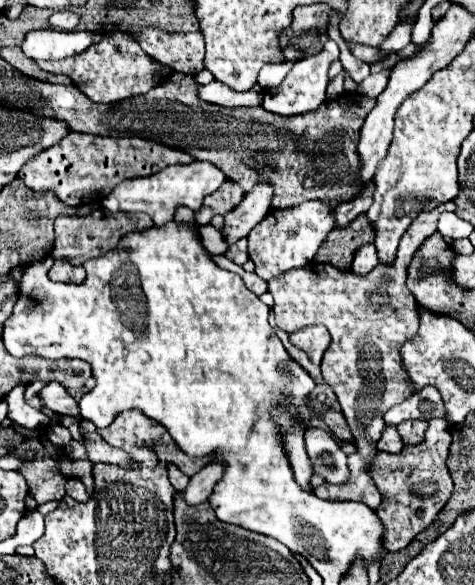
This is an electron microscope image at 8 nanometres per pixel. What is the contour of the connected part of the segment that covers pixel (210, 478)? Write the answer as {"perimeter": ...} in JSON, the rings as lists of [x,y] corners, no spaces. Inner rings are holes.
{"perimeter":[[[208,464],[204,466],[198,474],[194,474],[186,486],[186,490],[182,492],[182,498],[188,506],[198,506],[202,502],[206,502],[206,498],[212,492],[212,486],[218,482],[218,476],[222,476],[222,468],[218,468],[218,464]]]}

